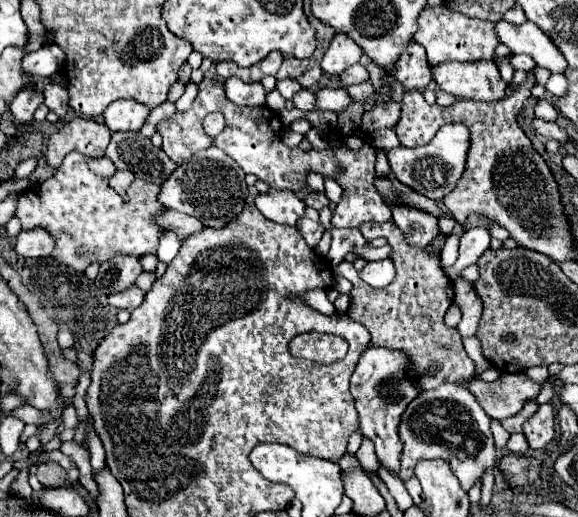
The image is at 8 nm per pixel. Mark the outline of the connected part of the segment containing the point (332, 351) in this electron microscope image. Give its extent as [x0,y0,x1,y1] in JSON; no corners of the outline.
[288,331,348,365]

